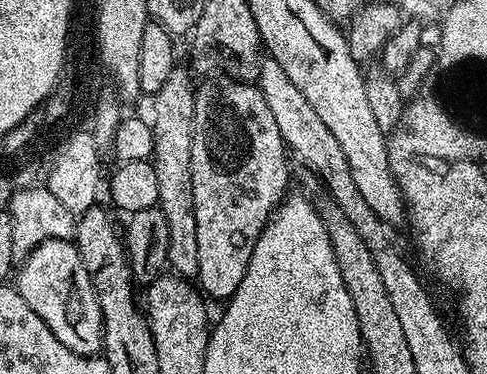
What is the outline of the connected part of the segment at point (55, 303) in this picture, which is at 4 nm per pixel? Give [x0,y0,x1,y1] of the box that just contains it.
[16,238,102,356]

